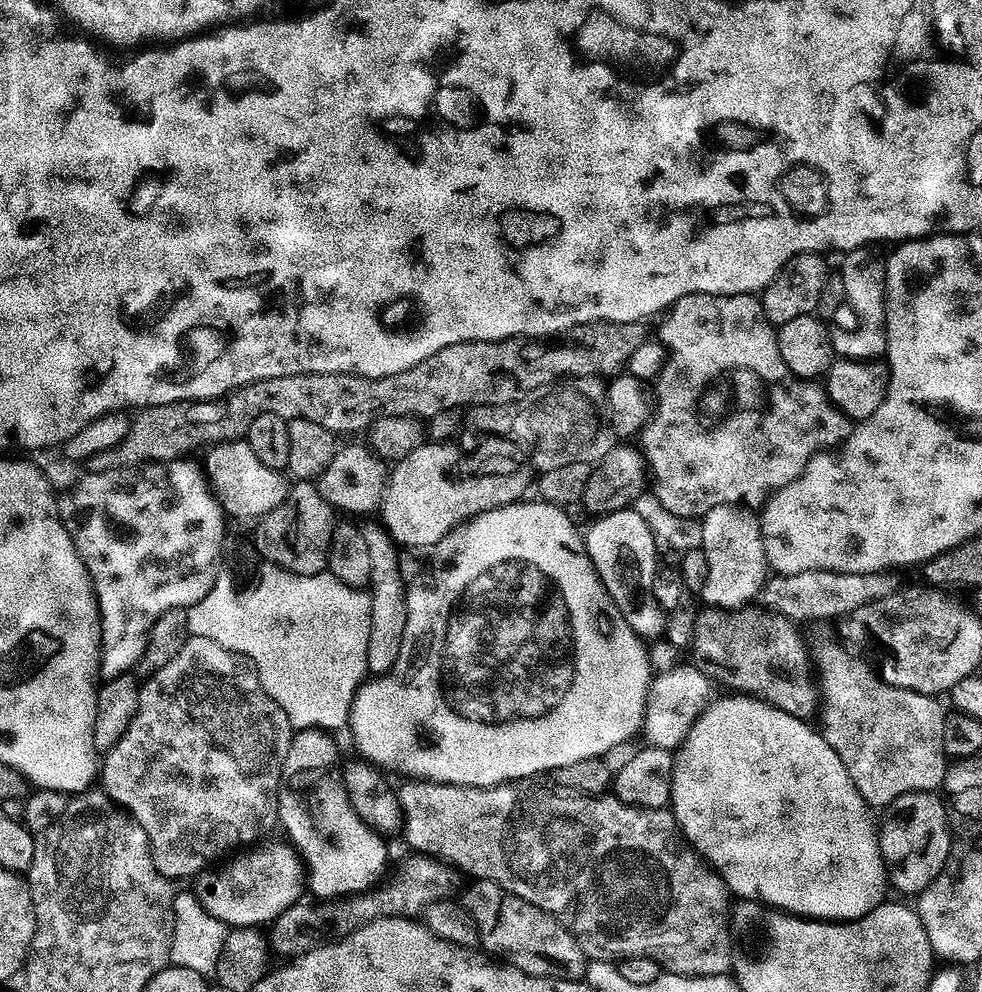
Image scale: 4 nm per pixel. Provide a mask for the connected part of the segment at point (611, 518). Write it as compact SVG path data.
M632 506L619 508L617 512L605 516L597 516L591 523L588 532L586 528L583 533L584 545L605 590L626 618L626 622L641 638L659 637L665 631L666 612L660 607L652 589L652 580L658 575L658 549L650 526Z

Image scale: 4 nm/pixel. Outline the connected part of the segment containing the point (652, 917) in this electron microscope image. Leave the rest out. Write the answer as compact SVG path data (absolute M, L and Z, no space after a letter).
M408 778L403 781L404 785L398 788L398 797L400 801L400 811L402 813L402 832L404 830L404 840L412 847L413 853L421 856L429 856L435 858L453 868L457 873L468 875L468 878L475 878L478 880L489 880L490 882L498 882L498 886L502 886L510 894L514 894L518 898L522 898L526 902L530 902L534 906L538 906L543 912L548 912L557 920L562 926L566 926L566 930L570 930L570 934L578 942L578 946L583 950L585 957L591 960L610 960L613 962L619 961L626 956L649 956L659 962L661 969L669 972L676 972L678 975L686 976L702 976L702 975L722 975L727 973L732 967L734 959L734 941L730 931L730 893L724 887L723 880L720 879L715 870L713 870L702 859L699 852L684 839L680 825L676 823L675 816L672 815L668 808L635 808L629 804L623 804L615 794L605 794L602 796L587 796L581 792L570 790L566 786L555 782L549 784L536 784L540 782L533 782L531 779L513 780L511 784L495 784L492 788L467 788L466 786L458 786L457 784L436 784L432 780L417 780L415 778Z

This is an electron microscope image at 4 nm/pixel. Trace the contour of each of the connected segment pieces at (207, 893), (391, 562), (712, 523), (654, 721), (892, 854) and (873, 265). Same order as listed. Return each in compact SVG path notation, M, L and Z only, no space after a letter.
M287 842L267 844L233 855L227 863L220 866L225 868L205 870L195 881L194 895L206 911L214 914L214 918L223 924L232 928L268 926L278 918L278 914L301 899L300 891L303 893L306 888L306 874L296 850Z
M384 536L373 537L371 546L370 566L371 578L369 580L371 598L371 624L370 639L366 648L366 666L373 677L383 676L398 662L398 652L401 650L402 634L406 626L406 584L402 573L400 556L394 552L392 542Z
M723 504L710 509L699 523L702 530L701 548L706 554L706 562L710 562L710 574L706 574L706 586L702 586L698 593L699 599L704 599L708 603L705 605L712 610L739 610L751 605L759 597L760 589L764 587L764 581L770 575L764 549L764 535L757 513L734 504Z
M685 662L673 672L664 672L655 677L648 696L648 706L644 715L642 736L651 747L679 749L691 734L696 721L708 711L714 700L713 681L702 674L691 663Z
M936 792L902 794L883 809L878 824L880 849L888 868L888 883L895 891L897 888L915 897L949 867L954 852L954 837L950 827L950 808L945 797L941 796Z
M872 246L856 248L843 257L844 265L838 268L838 274L846 286L844 295L847 307L852 307L852 312L856 315L856 328L840 328L837 332L833 331L830 336L832 351L837 357L857 362L872 362L877 358L883 357L886 349L886 334L884 333L884 260L876 253L877 249Z

